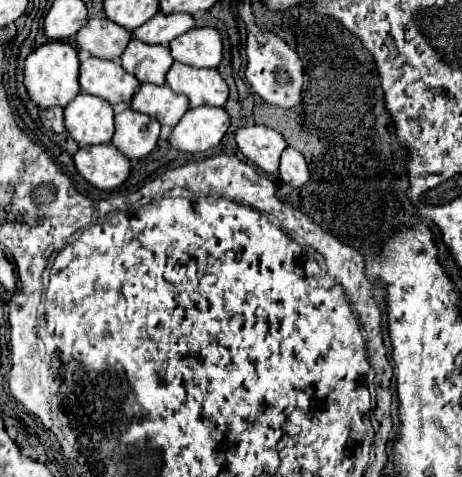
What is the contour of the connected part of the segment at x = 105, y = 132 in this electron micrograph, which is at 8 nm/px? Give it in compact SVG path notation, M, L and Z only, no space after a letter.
M81 92L65 106L65 128L81 146L107 144L113 138L113 106L99 96Z

